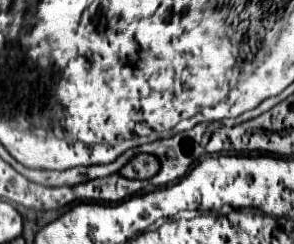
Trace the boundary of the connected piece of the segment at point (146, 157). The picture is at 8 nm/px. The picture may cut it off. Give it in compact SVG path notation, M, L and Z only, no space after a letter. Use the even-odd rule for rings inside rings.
M139 153L119 173L123 173L123 177L131 177L131 179L149 179L159 171L159 167L161 167L161 163L155 155Z

